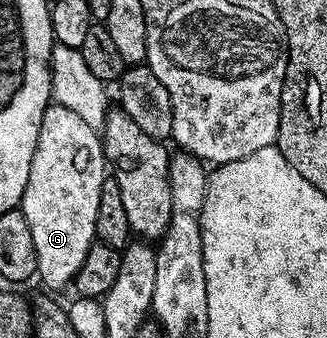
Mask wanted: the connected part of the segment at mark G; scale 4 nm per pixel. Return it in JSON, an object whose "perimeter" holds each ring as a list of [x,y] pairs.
{"perimeter":[[[50,104],[43,112],[27,188],[19,209],[31,224],[35,239],[37,274],[50,291],[76,279],[97,237],[95,216],[99,216],[99,192],[107,177],[105,148],[98,131],[85,123],[71,108]]]}

